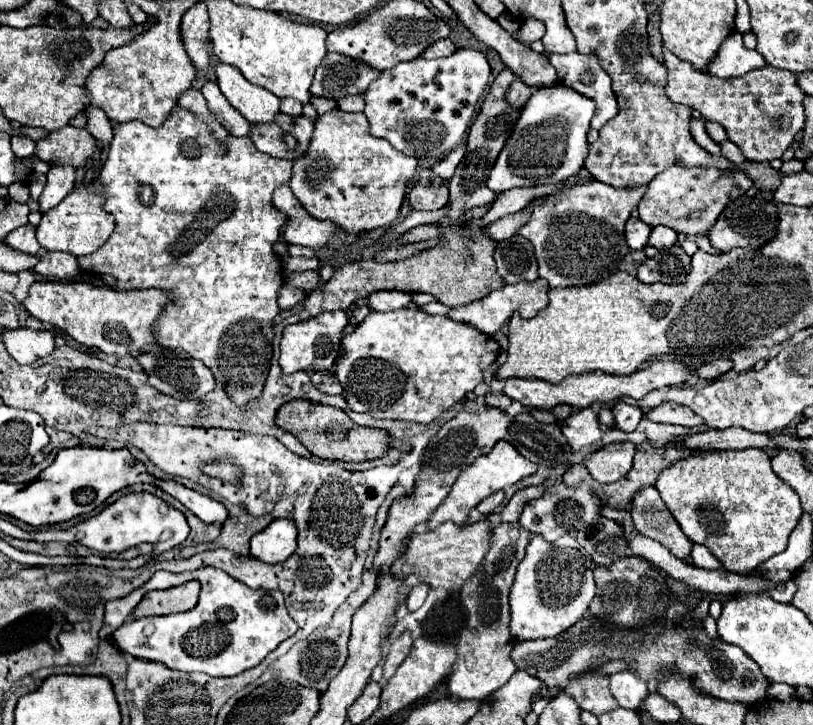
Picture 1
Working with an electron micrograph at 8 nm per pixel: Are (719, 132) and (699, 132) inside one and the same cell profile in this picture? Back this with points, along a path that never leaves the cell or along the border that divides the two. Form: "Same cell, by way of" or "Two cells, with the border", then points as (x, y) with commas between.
Two cells, with the border (705, 121), (705, 127), (708, 131), (708, 134), (710, 135), (710, 138), (712, 138), (714, 142), (717, 142), (720, 145)

